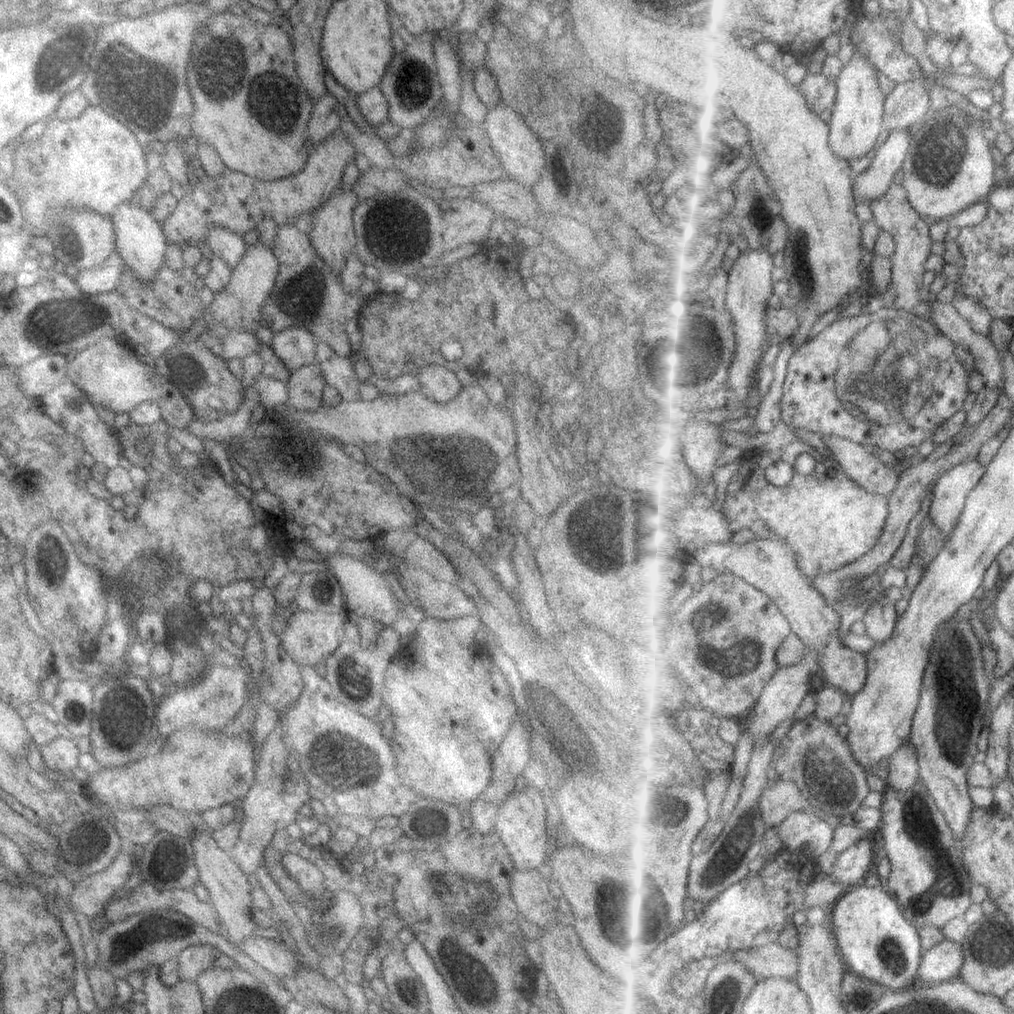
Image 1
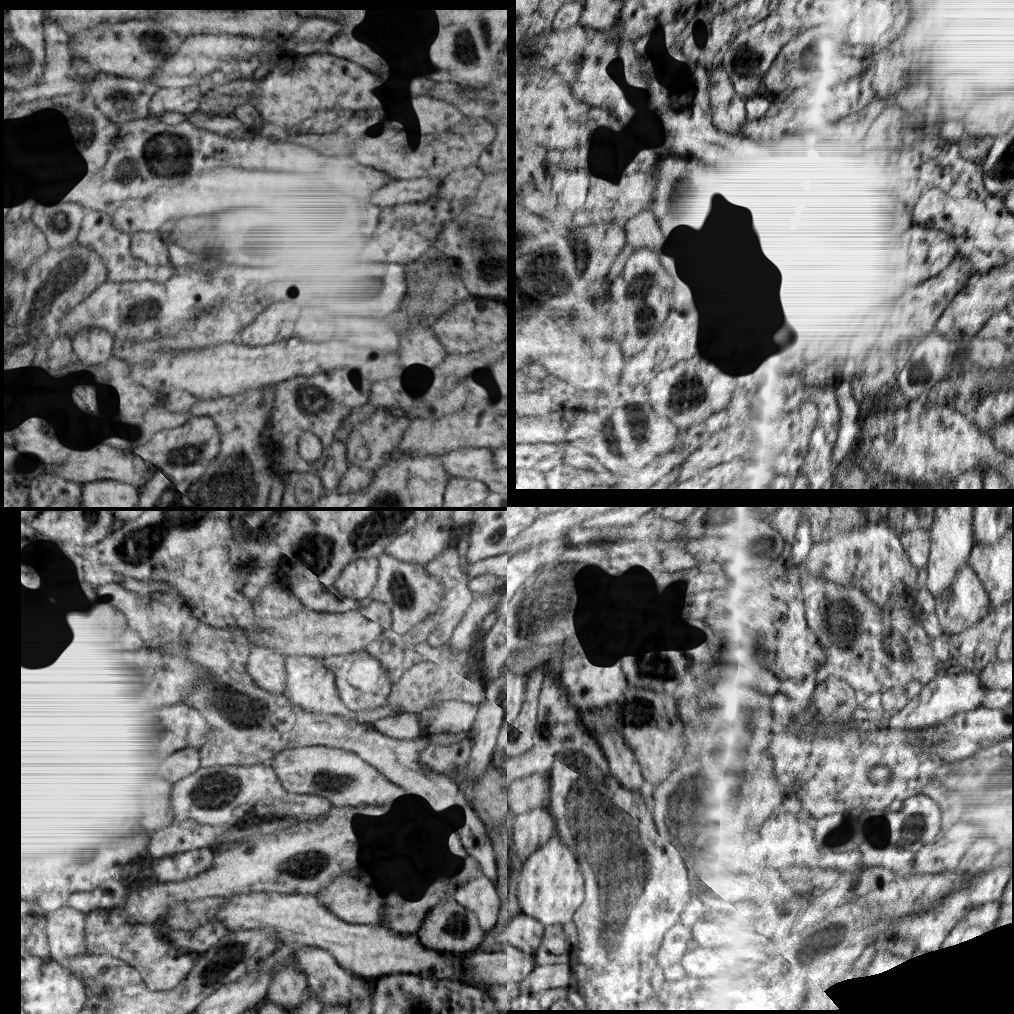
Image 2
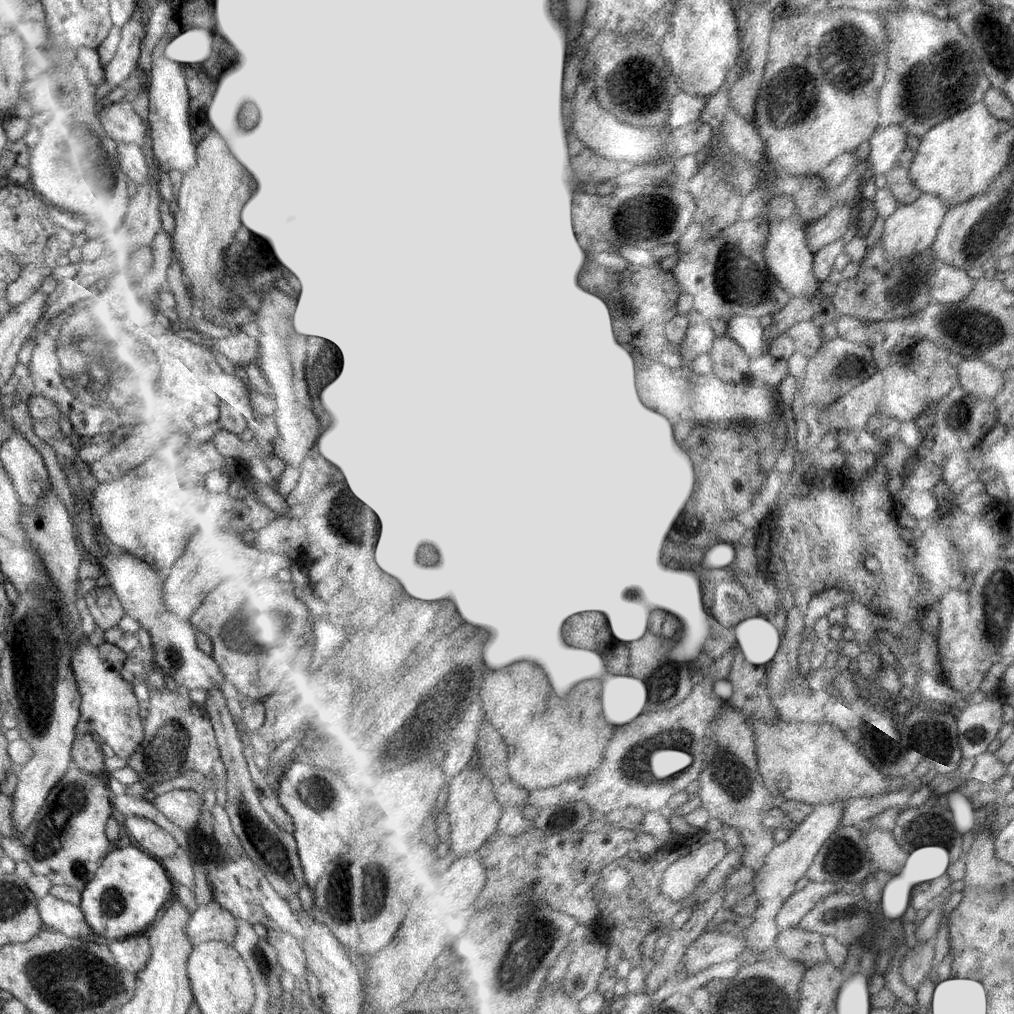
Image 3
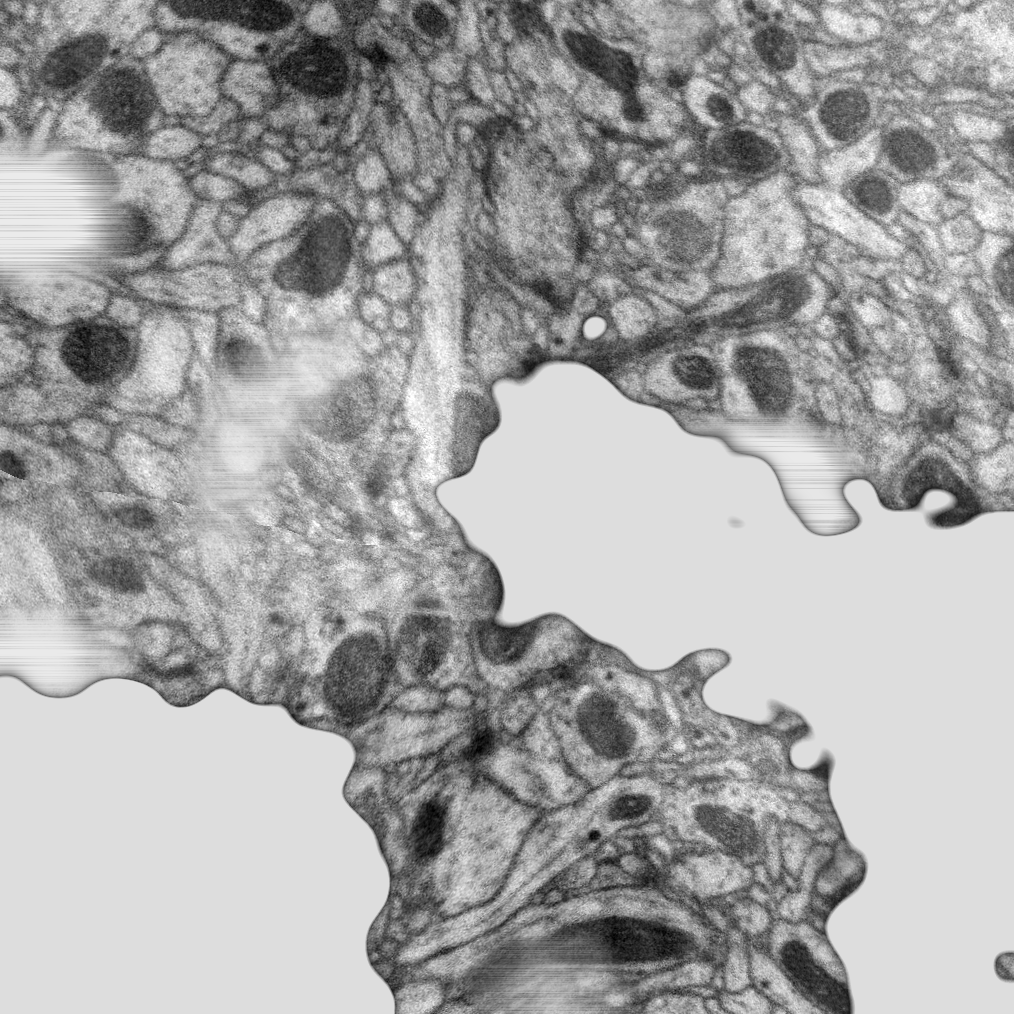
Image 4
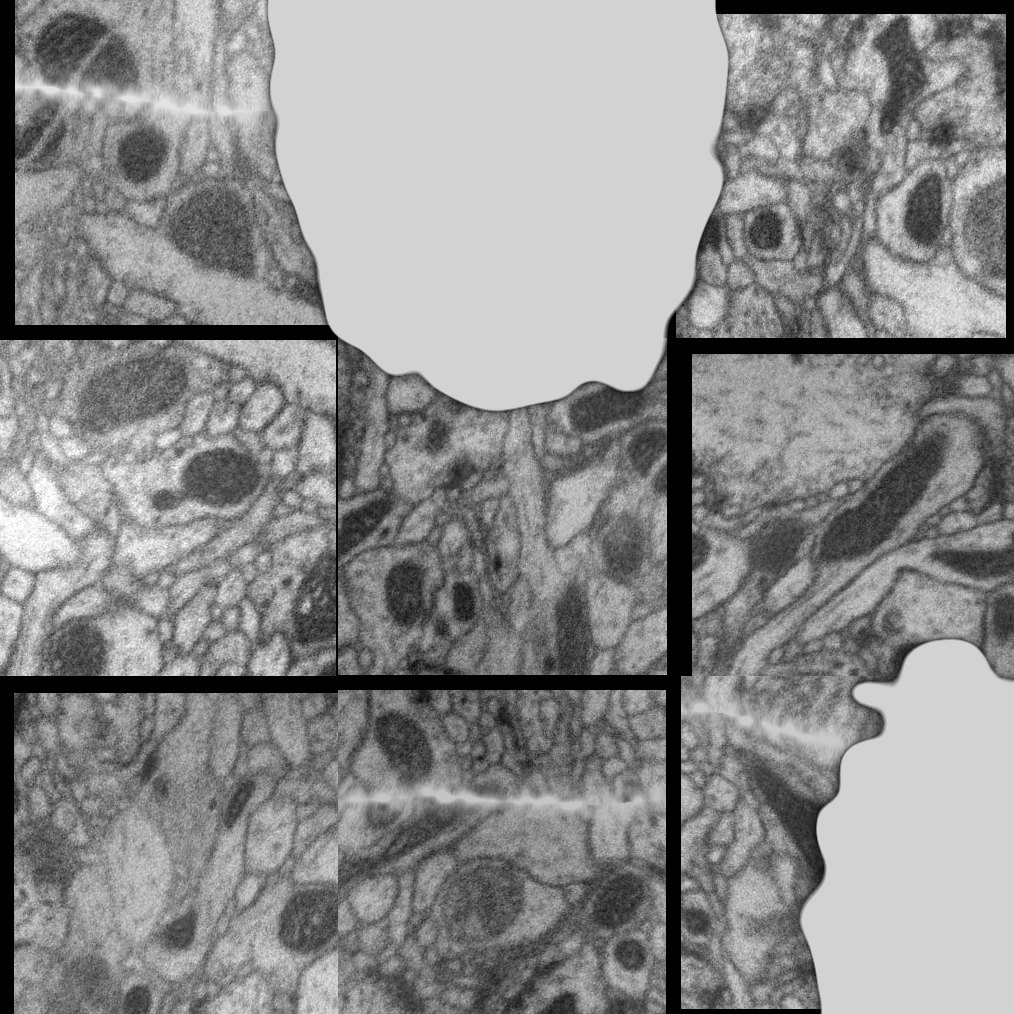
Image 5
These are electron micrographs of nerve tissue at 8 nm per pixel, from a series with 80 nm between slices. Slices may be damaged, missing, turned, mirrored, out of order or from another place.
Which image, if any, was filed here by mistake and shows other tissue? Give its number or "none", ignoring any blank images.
2

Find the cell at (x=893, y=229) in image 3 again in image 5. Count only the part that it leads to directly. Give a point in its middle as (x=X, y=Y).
(x=270, y=662)

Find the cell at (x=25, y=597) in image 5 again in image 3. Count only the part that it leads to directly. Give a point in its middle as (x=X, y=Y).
(x=686, y=109)

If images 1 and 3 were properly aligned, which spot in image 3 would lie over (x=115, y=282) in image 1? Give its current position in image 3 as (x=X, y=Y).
(x=923, y=284)

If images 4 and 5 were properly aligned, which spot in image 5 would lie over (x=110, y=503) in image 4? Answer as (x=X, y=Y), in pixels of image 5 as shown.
(x=238, y=807)

